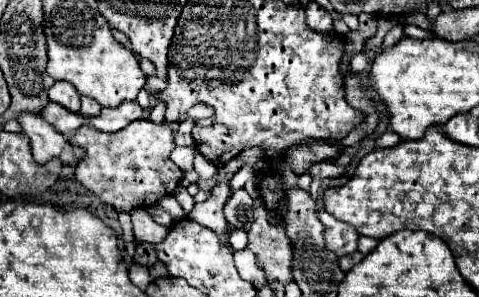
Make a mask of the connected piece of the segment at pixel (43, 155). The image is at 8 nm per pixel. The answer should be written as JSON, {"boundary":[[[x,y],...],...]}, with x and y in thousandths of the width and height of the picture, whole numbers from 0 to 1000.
{"boundary":[[[42,377],[38,418],[67,478],[67,519],[75,545],[100,545],[117,525],[134,552],[159,552],[175,525],[175,505],[167,492],[150,492],[109,418],[100,418],[79,384]]]}

